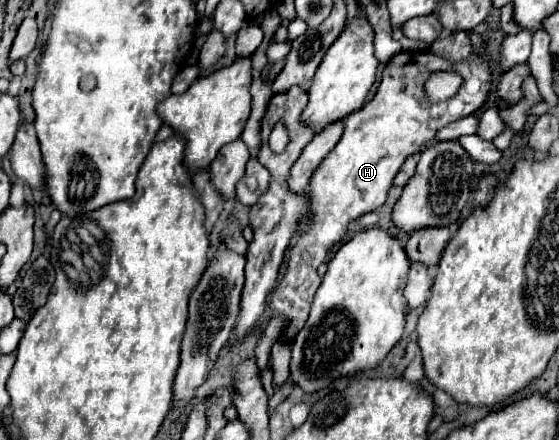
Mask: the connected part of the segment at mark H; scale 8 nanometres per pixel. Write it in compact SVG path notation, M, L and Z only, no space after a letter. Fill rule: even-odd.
M401 51L385 65L381 85L375 97L359 111L345 117L345 127L339 143L321 161L309 181L307 195L313 225L291 245L287 271L269 301L273 317L283 317L285 321L281 333L287 343L295 339L295 335L303 329L307 321L311 299L321 283L317 267L327 259L329 249L345 239L349 223L381 207L403 161L411 153L423 151L441 127L475 113L487 99L489 89L491 71L483 55L473 55L471 61L451 63L429 51ZM441 67L453 67L453 71L463 77L463 83L451 99L441 103L429 103L423 95L423 87L427 83L427 77L441 71Z

